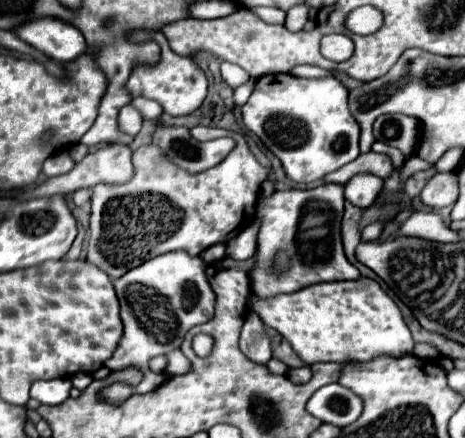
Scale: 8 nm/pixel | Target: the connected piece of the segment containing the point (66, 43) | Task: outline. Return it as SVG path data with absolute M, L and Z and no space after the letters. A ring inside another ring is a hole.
M38 18L16 28L16 34L56 62L72 62L86 52L80 30L58 18Z

